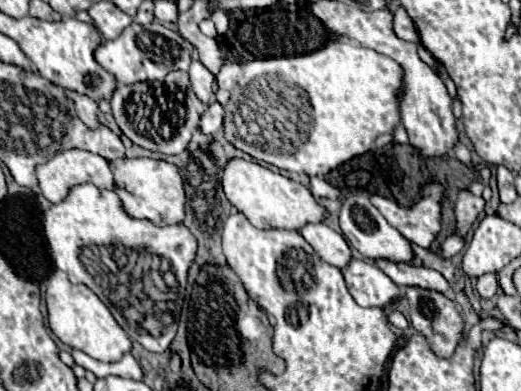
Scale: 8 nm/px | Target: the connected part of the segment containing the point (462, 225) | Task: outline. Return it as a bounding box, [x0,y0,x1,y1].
[456,188,484,236]

